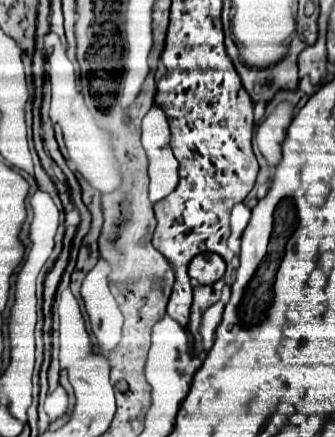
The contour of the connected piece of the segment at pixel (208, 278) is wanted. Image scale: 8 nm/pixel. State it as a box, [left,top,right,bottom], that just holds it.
[188,253,226,285]

